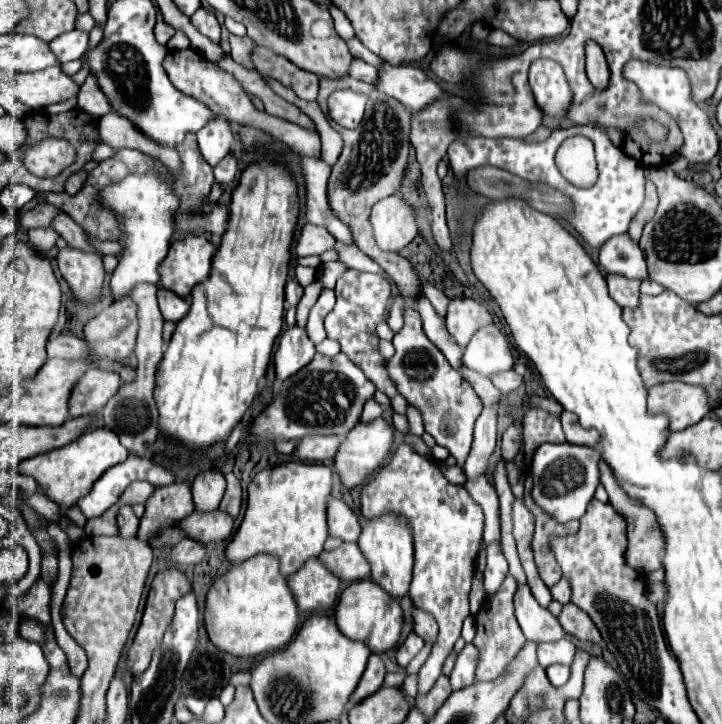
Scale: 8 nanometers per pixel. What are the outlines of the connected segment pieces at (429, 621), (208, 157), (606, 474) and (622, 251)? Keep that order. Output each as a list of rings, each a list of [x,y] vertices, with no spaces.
[[[414,608],[414,632],[418,636],[422,636],[428,644],[436,644],[438,624],[436,624],[436,620],[430,614]]]
[[[214,120],[198,132],[198,146],[204,160],[210,166],[216,166],[224,156],[230,154],[230,146],[234,140],[232,126],[228,120]]]
[[[600,462],[600,482],[604,484],[604,488],[606,488],[608,496],[610,496],[612,508],[614,508],[620,516],[624,516],[624,520],[626,520],[626,524],[628,524],[628,550],[626,550],[626,562],[628,562],[628,566],[634,568],[634,570],[640,572],[640,574],[650,574],[650,572],[658,570],[658,568],[660,568],[660,556],[662,556],[662,550],[664,550],[664,540],[660,538],[662,534],[660,534],[658,530],[652,530],[652,526],[654,526],[654,514],[652,514],[650,510],[646,510],[646,508],[636,506],[636,504],[624,494],[624,490],[622,490],[622,488],[618,486],[618,482],[616,482],[612,470],[610,470],[608,464],[604,464],[604,462]]]
[[[614,236],[600,248],[600,270],[604,274],[618,274],[630,280],[646,280],[646,260],[642,256],[642,250],[636,242],[630,240],[630,236]]]

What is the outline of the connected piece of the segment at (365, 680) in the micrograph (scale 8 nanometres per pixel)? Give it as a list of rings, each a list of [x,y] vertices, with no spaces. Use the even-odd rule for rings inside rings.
[[[372,654],[370,660],[368,660],[368,666],[366,666],[366,672],[364,672],[358,688],[352,694],[352,702],[358,704],[366,696],[370,696],[376,690],[380,690],[382,682],[384,682],[384,676],[386,676],[386,666],[384,666],[382,658],[378,654]]]

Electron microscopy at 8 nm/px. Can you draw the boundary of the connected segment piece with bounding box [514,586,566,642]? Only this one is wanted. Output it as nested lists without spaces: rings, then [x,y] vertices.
[[[520,586],[516,590],[514,608],[516,608],[516,620],[528,640],[550,642],[550,640],[560,640],[566,636],[558,618],[552,616],[546,608],[542,608],[534,600],[528,586]]]

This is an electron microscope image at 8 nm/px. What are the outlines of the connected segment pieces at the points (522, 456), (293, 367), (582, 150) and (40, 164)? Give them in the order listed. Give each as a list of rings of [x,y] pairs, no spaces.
[[[530,408],[526,412],[522,422],[522,436],[524,436],[524,446],[514,460],[521,470],[530,466],[536,446],[544,442],[566,442],[562,426],[560,426],[560,416],[548,414],[538,408]]]
[[[288,328],[278,342],[278,350],[274,352],[274,366],[276,366],[276,380],[284,382],[288,376],[296,374],[304,368],[314,356],[314,344],[310,342],[304,328]]]
[[[572,136],[564,140],[556,154],[556,166],[568,182],[582,188],[594,185],[594,144],[586,136]]]
[[[50,138],[24,150],[24,166],[36,176],[58,176],[74,162],[74,148],[60,138]]]

